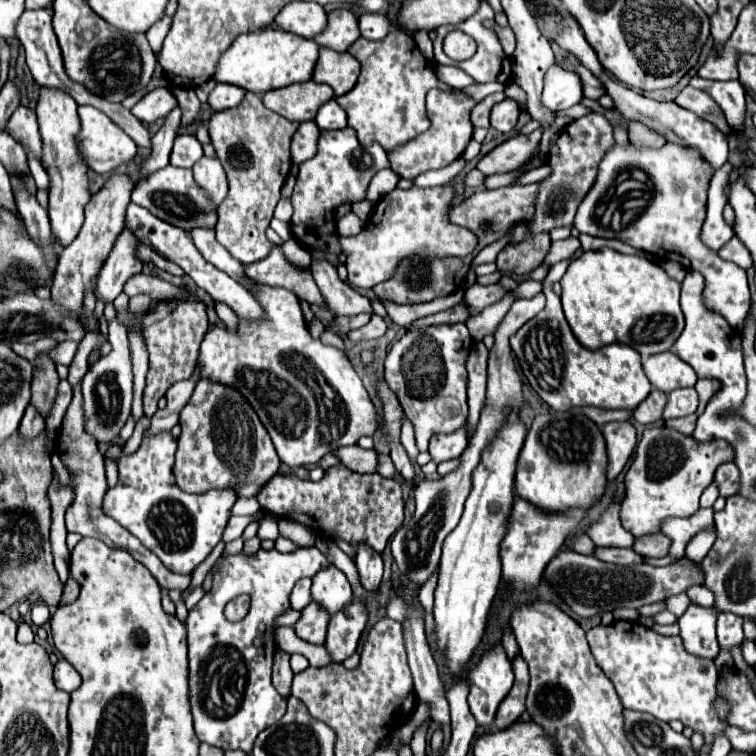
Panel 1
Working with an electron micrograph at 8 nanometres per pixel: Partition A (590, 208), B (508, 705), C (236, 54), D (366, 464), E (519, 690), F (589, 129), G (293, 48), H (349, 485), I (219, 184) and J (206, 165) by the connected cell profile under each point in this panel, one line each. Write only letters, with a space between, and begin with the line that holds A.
A
B E
C G
D
F
H
I J

